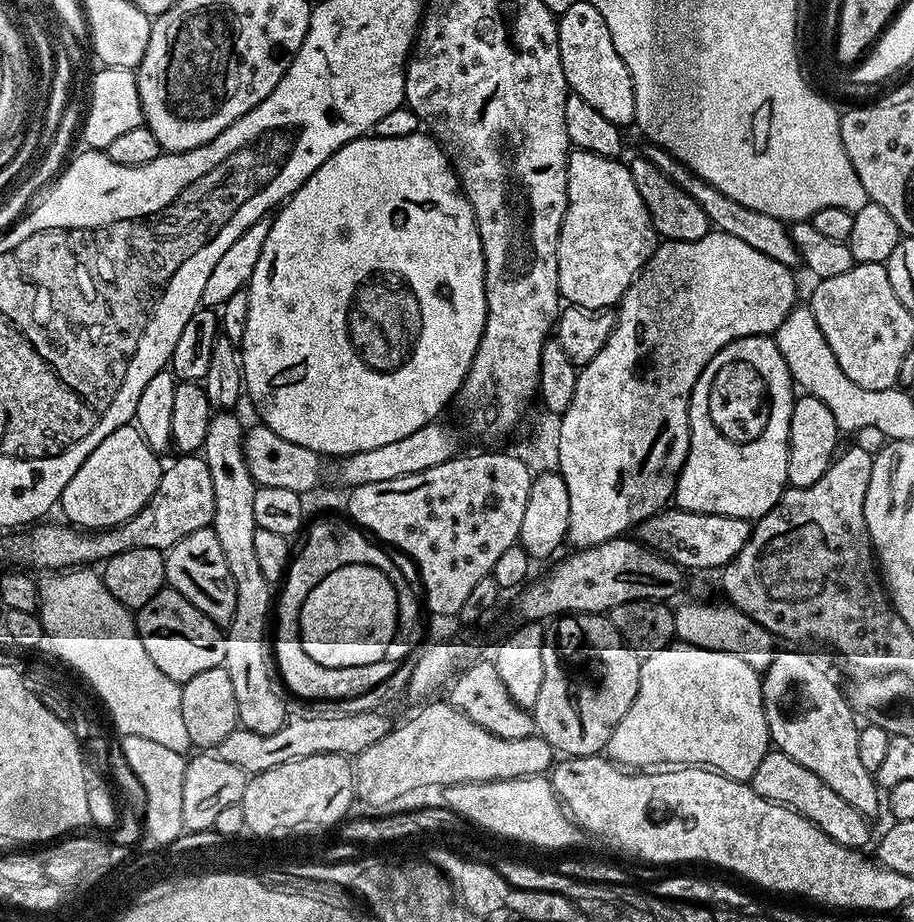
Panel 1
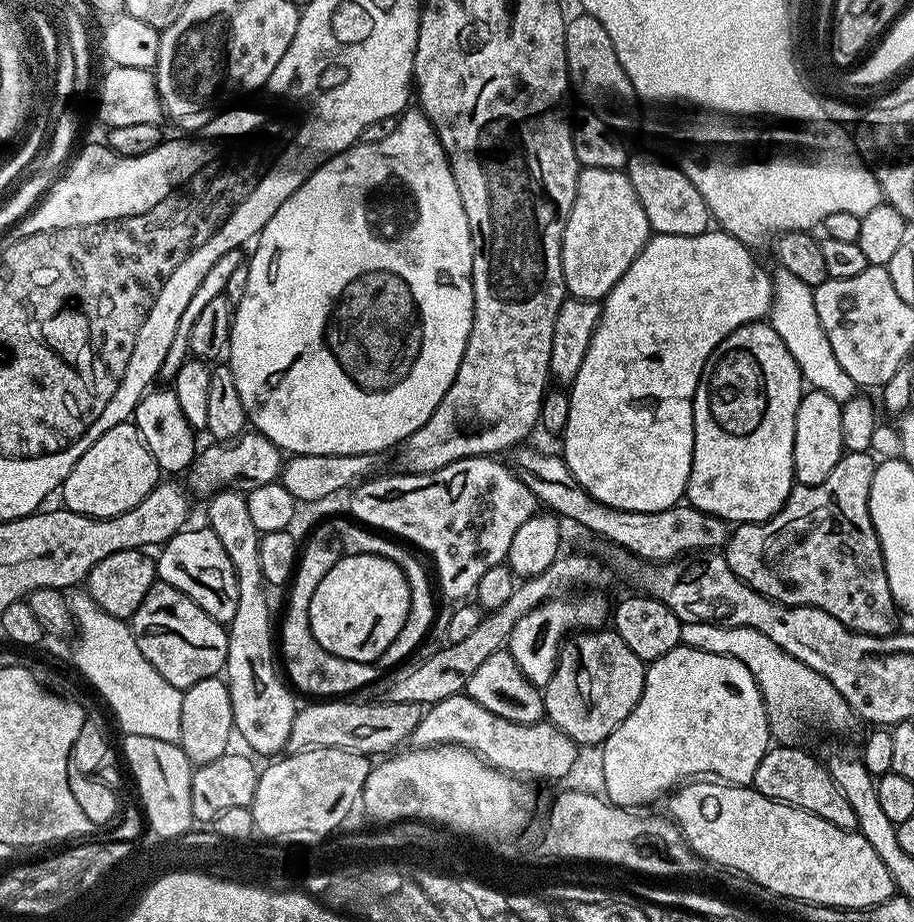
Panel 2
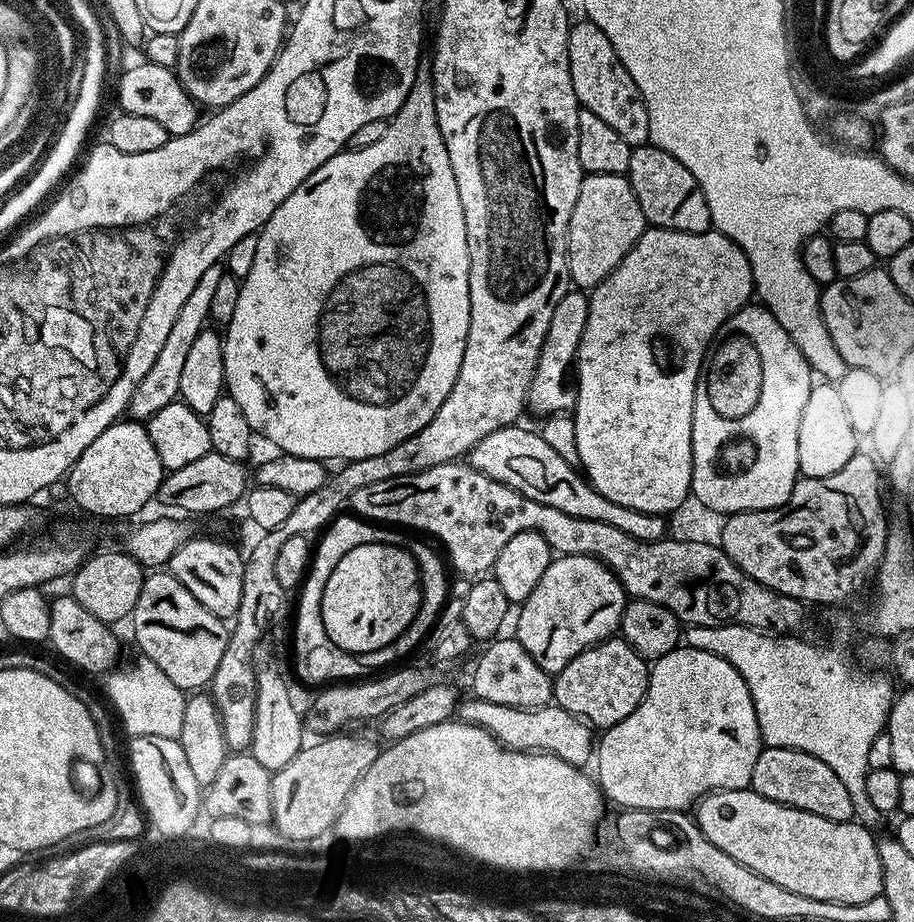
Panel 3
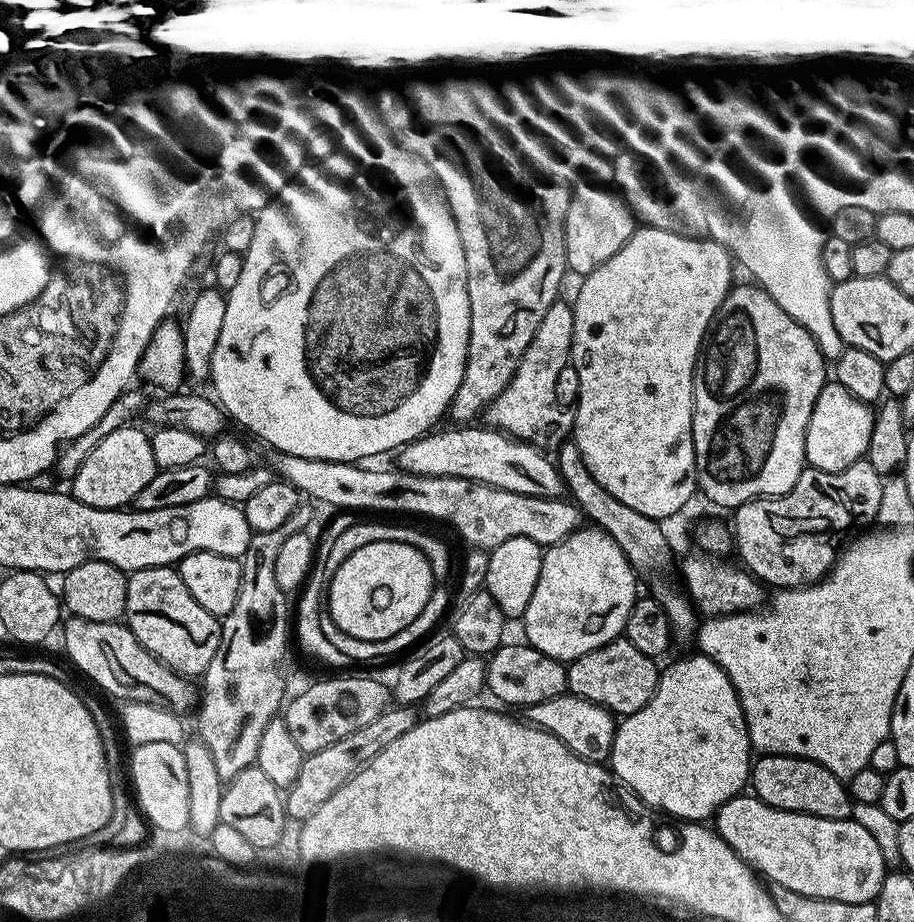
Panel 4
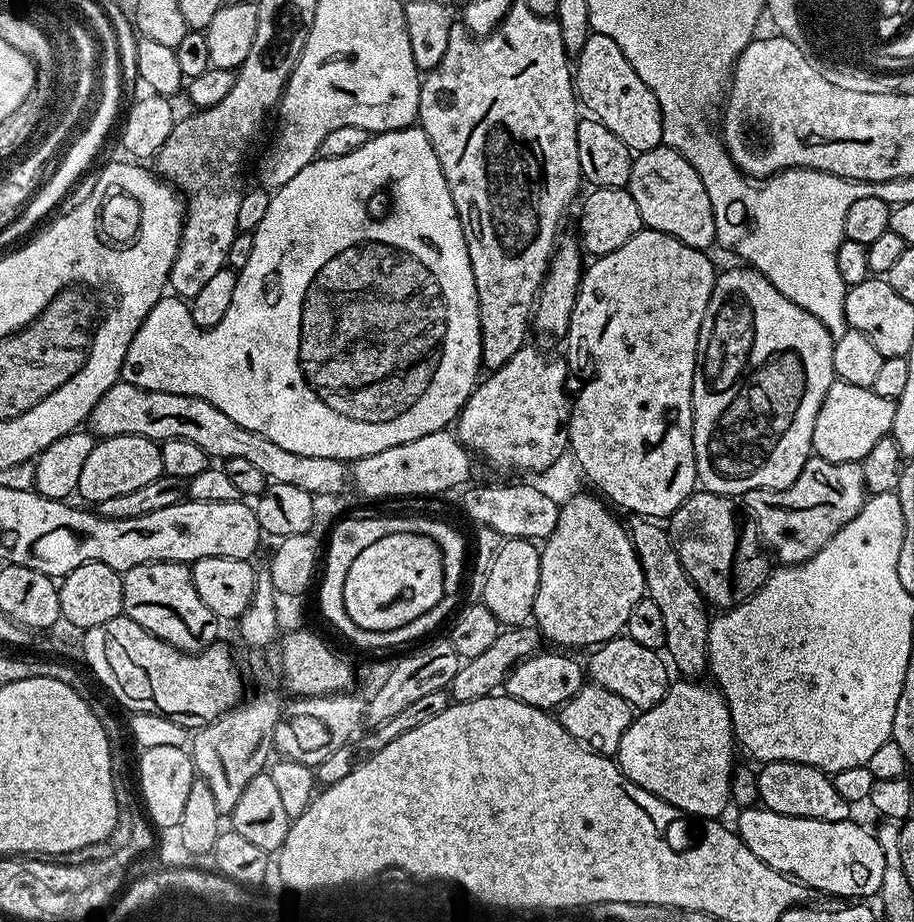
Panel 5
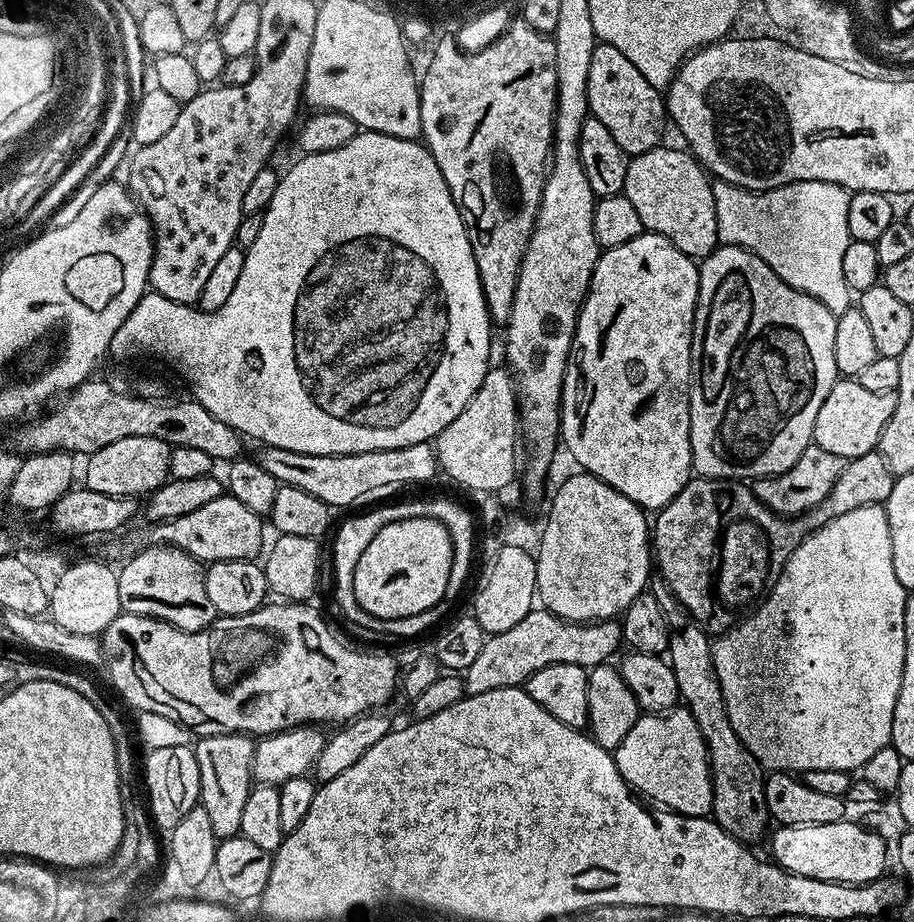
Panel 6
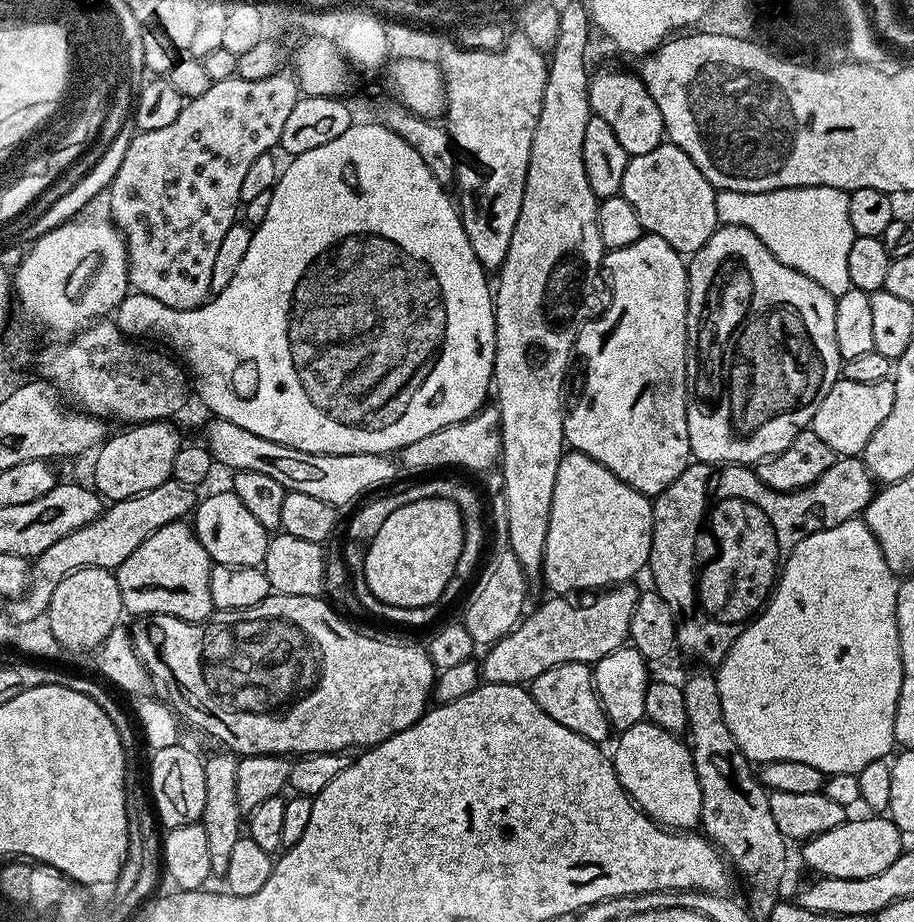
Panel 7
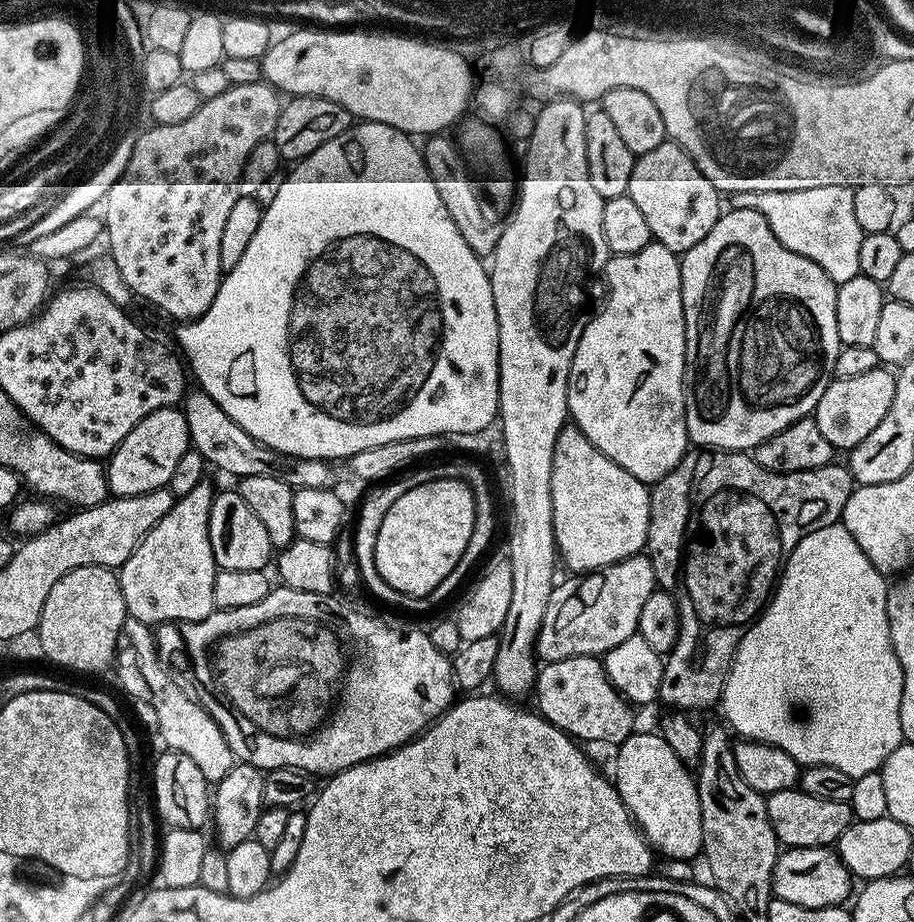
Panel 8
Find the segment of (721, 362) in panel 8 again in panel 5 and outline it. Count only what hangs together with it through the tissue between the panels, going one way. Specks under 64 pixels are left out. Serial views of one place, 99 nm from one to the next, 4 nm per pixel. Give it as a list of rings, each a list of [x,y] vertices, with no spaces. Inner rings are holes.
[[[751,266],[739,267],[728,268],[725,272],[723,269],[716,277],[710,302],[706,306],[706,318],[702,318],[702,330],[696,347],[696,373],[692,383],[692,441],[699,487],[705,492],[733,498],[743,497],[744,493],[759,488],[785,488],[795,482],[798,474],[802,474],[802,466],[806,466],[808,457],[813,455],[814,418],[834,379],[832,370],[834,337],[826,330],[826,326],[822,326],[822,322],[818,322],[814,314],[802,310],[802,306],[790,302],[790,298],[786,298],[786,294],[775,288],[761,272]]]

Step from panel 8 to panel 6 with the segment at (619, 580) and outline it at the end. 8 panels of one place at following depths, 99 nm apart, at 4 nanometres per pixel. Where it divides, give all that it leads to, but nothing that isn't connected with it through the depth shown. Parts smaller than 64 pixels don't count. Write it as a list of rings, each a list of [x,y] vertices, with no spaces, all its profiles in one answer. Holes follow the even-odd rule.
[[[536,606],[530,614],[526,614],[526,618],[522,618],[522,622],[510,626],[510,630],[502,630],[502,634],[485,639],[478,658],[474,658],[474,663],[462,674],[464,691],[473,696],[486,694],[486,690],[519,688],[527,685],[528,679],[538,674],[538,670],[546,670],[546,666],[555,664],[582,666],[591,670],[599,664],[609,663],[619,648],[622,648],[622,637],[615,619],[573,622],[554,615],[543,606]]]

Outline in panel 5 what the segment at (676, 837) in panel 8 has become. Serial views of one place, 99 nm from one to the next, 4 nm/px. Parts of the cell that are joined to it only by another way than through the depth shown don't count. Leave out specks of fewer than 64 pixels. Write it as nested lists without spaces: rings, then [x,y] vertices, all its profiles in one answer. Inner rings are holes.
[[[680,678],[675,683],[669,683],[668,694],[662,698],[662,702],[658,702],[652,708],[645,708],[633,719],[632,724],[626,730],[626,734],[622,734],[622,742],[620,749],[615,754],[615,759],[620,765],[620,769],[624,771],[624,776],[632,784],[636,784],[642,790],[646,790],[650,794],[654,794],[660,800],[668,803],[669,809],[677,808],[680,812],[689,812],[692,818],[720,818],[723,817],[724,807],[729,806],[732,794],[732,776],[734,771],[734,763],[732,764],[732,744],[734,748],[734,737],[732,735],[732,719],[730,718],[730,710],[728,704],[724,700],[724,696],[720,693],[720,689],[713,687],[711,683],[704,684],[700,688],[701,681],[696,678]]]

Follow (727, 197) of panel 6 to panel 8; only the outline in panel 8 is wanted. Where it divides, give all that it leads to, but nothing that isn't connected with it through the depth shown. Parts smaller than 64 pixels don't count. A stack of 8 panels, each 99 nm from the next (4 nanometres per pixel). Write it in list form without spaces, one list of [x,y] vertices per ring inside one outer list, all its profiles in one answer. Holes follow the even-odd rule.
[[[818,186],[814,190],[793,192],[737,192],[731,197],[732,208],[758,210],[774,230],[778,242],[794,254],[810,258],[836,285],[850,282],[860,275],[858,253],[862,250],[865,233],[854,215],[854,191],[842,186]]]

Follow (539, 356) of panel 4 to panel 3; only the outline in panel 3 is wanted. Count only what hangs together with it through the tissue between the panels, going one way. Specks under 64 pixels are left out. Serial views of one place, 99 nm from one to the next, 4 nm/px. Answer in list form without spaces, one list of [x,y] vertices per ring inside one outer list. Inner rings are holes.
[[[570,290],[554,306],[554,318],[550,318],[550,330],[546,342],[540,348],[538,366],[528,391],[529,409],[533,408],[540,418],[552,416],[556,412],[571,413],[576,406],[575,395],[570,391],[570,373],[576,363],[576,351],[582,342],[588,317],[588,296],[580,290]]]

